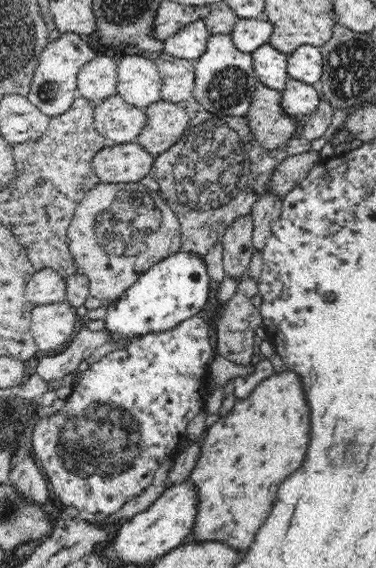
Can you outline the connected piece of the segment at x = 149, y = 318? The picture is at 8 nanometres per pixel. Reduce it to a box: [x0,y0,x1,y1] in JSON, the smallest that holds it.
[104,251,212,343]

